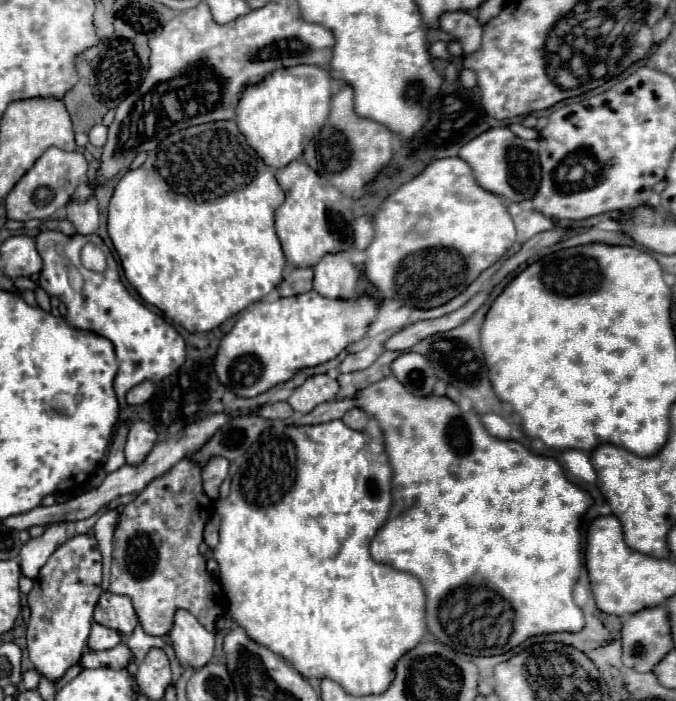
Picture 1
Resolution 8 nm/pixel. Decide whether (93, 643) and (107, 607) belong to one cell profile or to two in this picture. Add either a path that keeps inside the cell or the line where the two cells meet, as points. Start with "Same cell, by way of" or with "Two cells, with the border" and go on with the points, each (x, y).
Two cells, with the border (94, 622), (99, 623), (99, 625), (104, 625), (109, 629), (114, 629), (115, 631), (118, 631), (122, 635), (123, 639)

